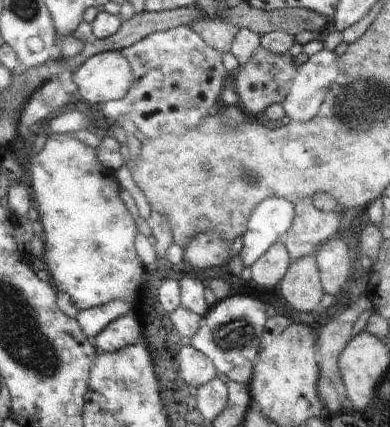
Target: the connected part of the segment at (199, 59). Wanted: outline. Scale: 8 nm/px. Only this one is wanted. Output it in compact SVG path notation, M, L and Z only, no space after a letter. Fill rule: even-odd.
M192 26L152 33L121 52L134 69L134 81L124 99L103 105L102 115L110 124L118 124L118 117L126 116L145 138L166 133L180 137L196 129L206 115L218 114L222 90L232 73L224 68L222 53L210 47Z

